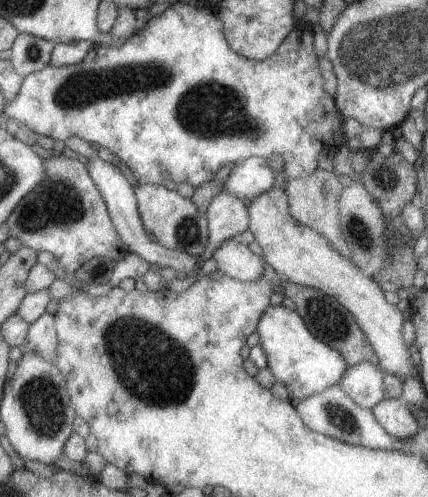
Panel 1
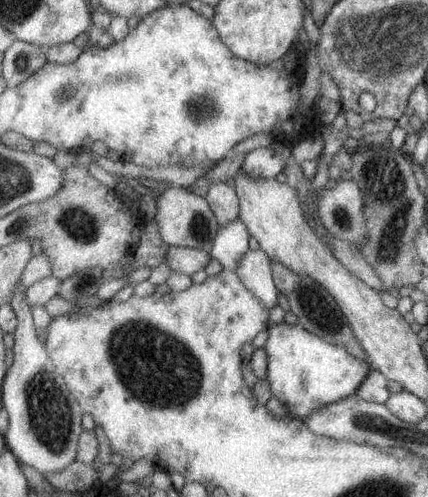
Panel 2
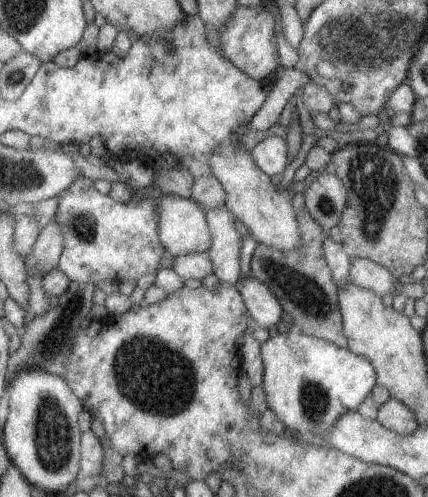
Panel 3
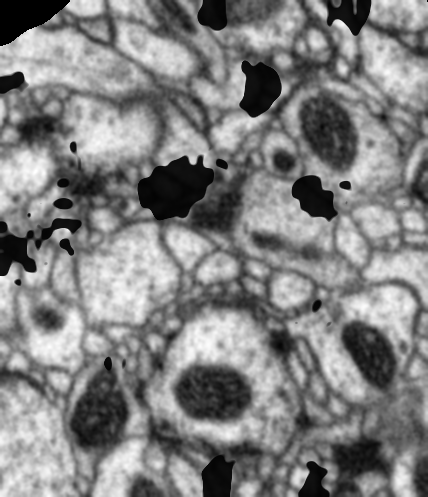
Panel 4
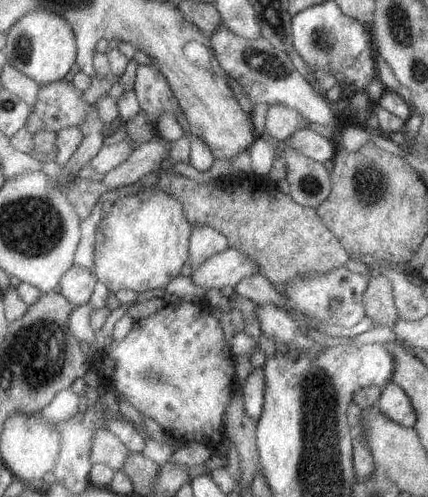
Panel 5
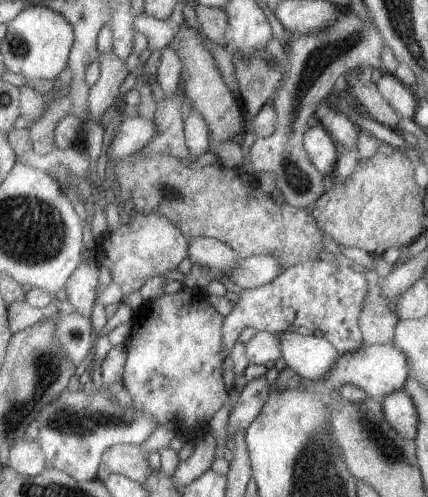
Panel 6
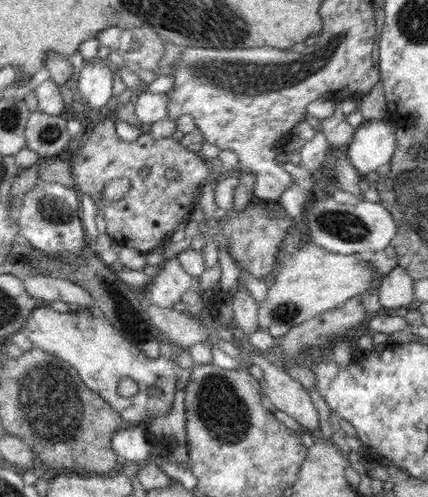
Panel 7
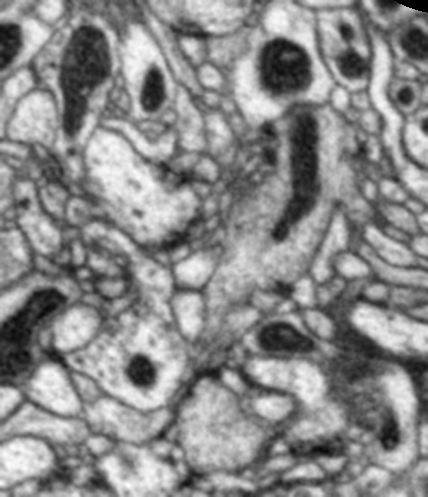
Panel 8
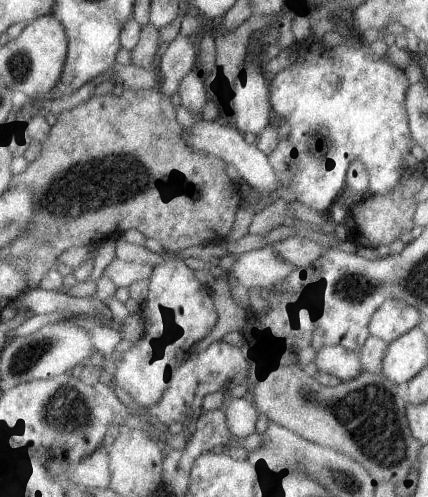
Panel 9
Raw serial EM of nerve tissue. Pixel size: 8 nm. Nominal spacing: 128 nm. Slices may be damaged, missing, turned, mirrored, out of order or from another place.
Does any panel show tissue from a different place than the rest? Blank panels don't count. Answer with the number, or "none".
7

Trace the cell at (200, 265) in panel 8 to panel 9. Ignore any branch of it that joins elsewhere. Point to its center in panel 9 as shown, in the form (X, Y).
(256, 269)

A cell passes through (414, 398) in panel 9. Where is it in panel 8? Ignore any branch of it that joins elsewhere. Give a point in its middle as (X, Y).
(30, 420)

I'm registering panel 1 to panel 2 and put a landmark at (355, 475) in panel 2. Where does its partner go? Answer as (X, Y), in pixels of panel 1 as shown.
(344, 484)

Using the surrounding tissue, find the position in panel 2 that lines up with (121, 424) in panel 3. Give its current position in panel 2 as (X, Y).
(125, 417)

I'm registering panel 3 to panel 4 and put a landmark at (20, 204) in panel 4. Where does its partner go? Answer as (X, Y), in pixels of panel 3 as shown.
(55, 129)

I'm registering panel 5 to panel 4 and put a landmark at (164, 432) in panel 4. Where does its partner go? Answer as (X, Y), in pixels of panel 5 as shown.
(94, 391)

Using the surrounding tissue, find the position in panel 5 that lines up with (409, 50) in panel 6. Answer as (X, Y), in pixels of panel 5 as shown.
(406, 59)

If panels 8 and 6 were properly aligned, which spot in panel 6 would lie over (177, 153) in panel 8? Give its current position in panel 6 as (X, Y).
(124, 309)

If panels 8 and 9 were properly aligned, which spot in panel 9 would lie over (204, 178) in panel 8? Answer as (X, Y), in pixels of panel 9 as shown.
(146, 282)

